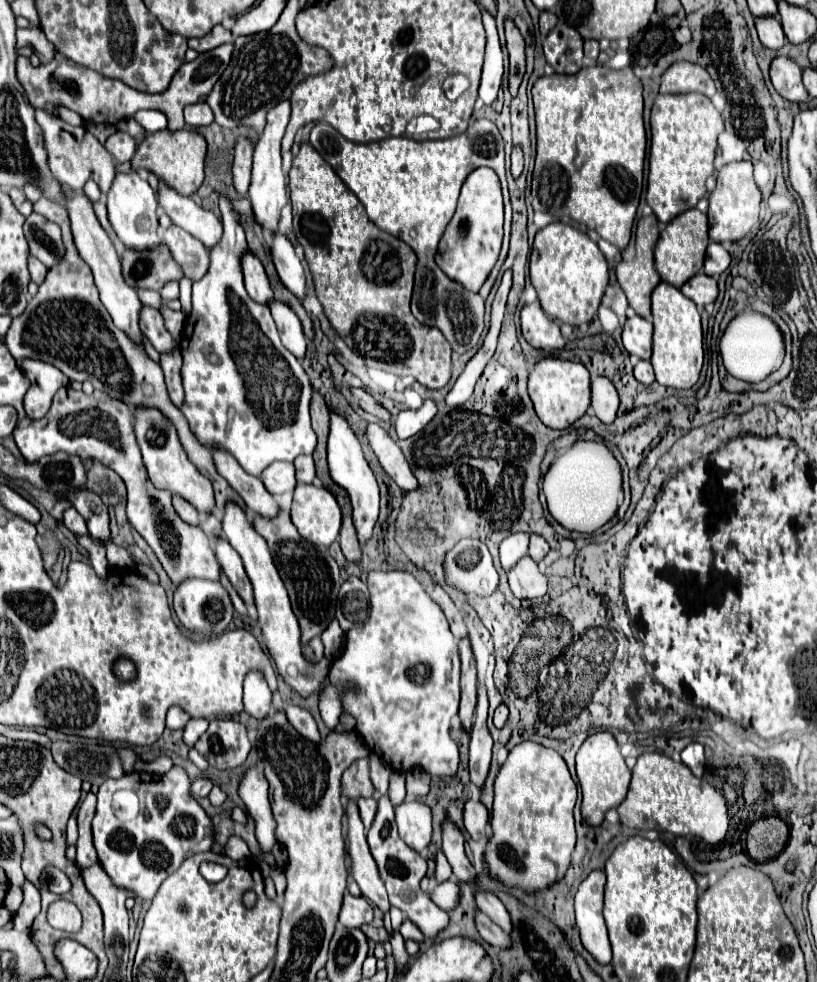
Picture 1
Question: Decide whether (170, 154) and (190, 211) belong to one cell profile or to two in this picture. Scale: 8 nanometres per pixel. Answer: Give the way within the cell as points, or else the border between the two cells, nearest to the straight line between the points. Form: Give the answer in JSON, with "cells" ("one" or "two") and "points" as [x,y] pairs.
{"cells":"two","points":[[160,183],[164,183],[166,186],[168,186],[169,189],[174,189],[176,192],[178,192],[178,194],[180,194],[180,196],[194,197]]}

